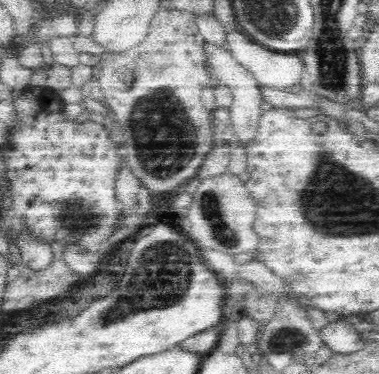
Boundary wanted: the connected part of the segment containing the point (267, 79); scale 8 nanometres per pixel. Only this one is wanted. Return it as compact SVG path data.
M237 21L230 22L223 26L225 46L231 52L236 62L239 62L246 69L251 70L260 86L276 88L280 90L292 90L300 83L305 72L302 59L299 56L290 54L276 54L272 50L255 43L248 35L245 35L239 28Z

